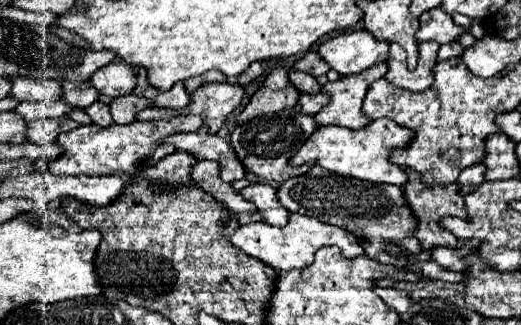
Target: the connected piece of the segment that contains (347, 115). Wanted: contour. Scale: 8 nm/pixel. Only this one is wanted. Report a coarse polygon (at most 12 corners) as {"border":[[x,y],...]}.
{"border":[[386,63],[326,83],[330,101],[314,115],[318,125],[366,127],[362,99],[382,79]]}

